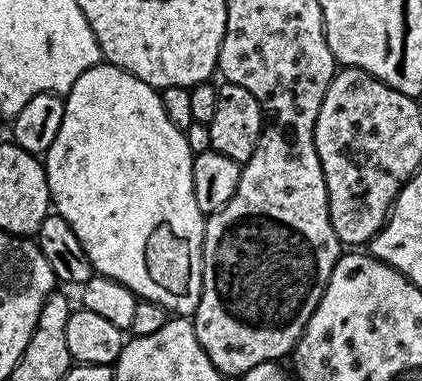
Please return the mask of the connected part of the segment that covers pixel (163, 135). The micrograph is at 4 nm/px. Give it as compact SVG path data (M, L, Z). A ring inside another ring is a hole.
M100 62L94 64L67 93L63 102L63 117L61 118L61 130L57 130L57 138L47 147L45 153L45 167L48 178L48 190L50 203L54 211L77 234L77 242L81 242L85 254L89 254L89 262L94 266L96 273L108 276L133 290L133 294L140 300L152 300L167 309L168 313L179 318L194 317L197 310L197 302L201 302L201 290L203 289L203 226L205 214L197 206L197 198L193 194L193 153L189 148L185 132L178 129L173 122L169 122L169 114L165 114L163 97L156 89L151 88L141 78L121 70L117 66Z

